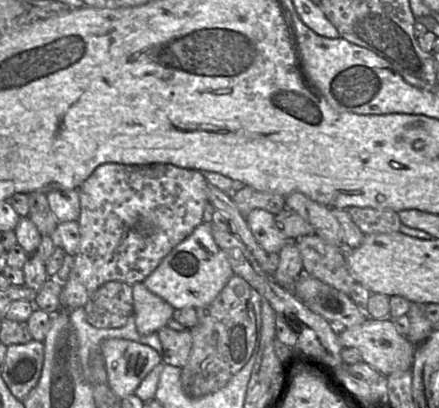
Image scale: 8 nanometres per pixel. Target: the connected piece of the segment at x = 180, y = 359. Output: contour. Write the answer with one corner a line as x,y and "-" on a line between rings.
166,325
160,328
157,333
162,345
162,362
183,368
192,349
190,330
176,331

